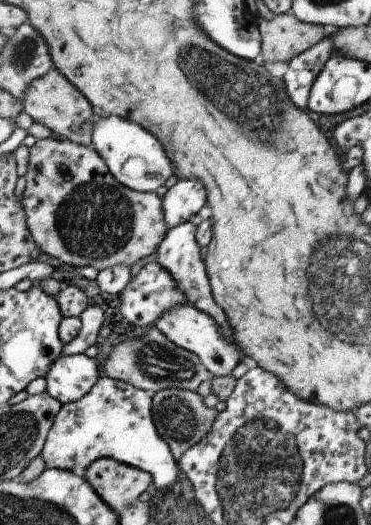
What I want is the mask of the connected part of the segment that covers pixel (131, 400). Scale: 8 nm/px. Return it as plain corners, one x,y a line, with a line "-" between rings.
100,377
97,384
78,401
62,405
56,414
53,426
44,442
41,458
55,469
71,471
75,466
87,468
100,458
112,458
117,462
149,472
157,488
167,488
177,480
181,472
179,462
170,451
169,445
157,432
152,419
152,397
143,389
123,382
121,379

